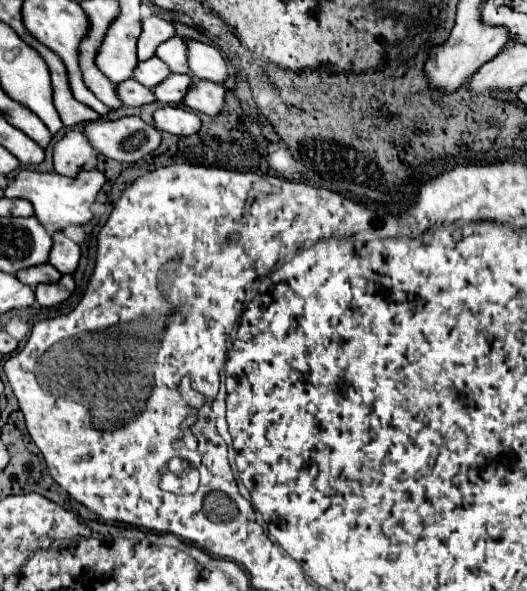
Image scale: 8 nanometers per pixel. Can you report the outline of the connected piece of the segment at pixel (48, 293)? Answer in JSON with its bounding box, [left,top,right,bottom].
[34,274,74,306]

